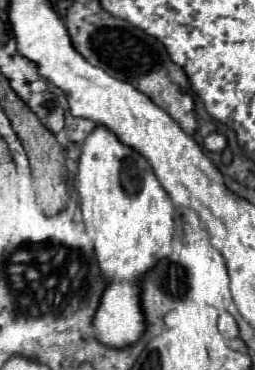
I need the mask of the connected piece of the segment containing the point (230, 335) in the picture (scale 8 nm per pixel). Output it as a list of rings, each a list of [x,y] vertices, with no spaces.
[[[221,313],[221,315],[219,315],[219,333],[221,333],[225,339],[235,339],[235,337],[239,335],[237,323],[235,323],[235,319],[233,319],[229,313]]]

